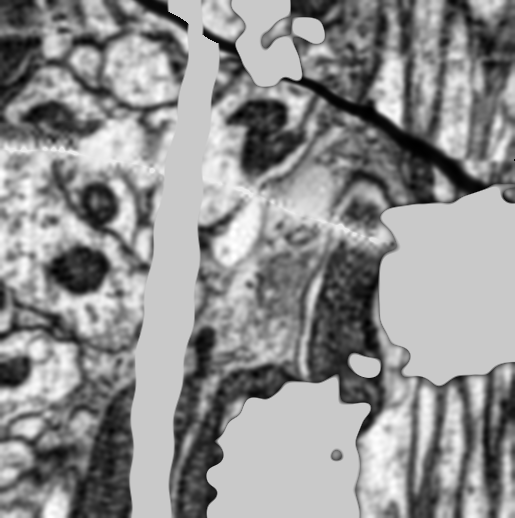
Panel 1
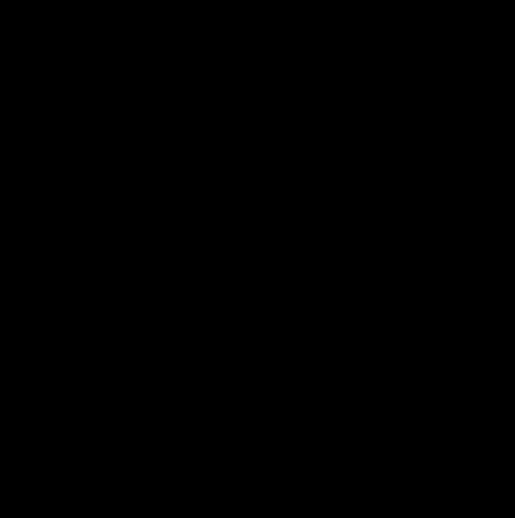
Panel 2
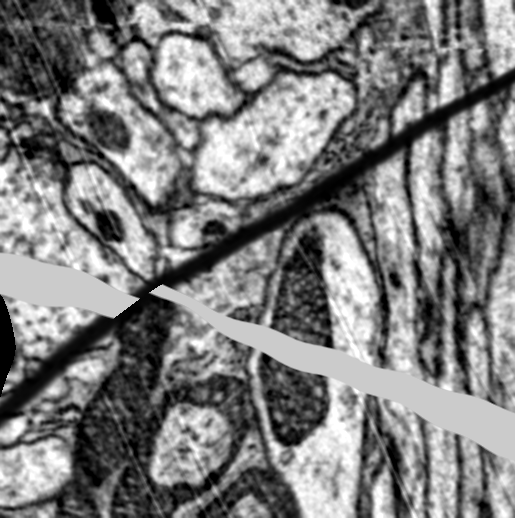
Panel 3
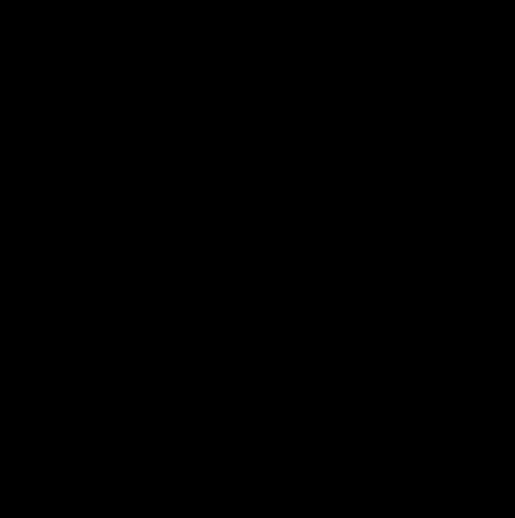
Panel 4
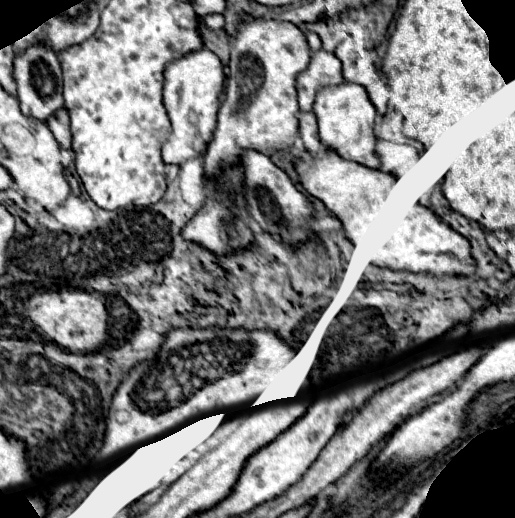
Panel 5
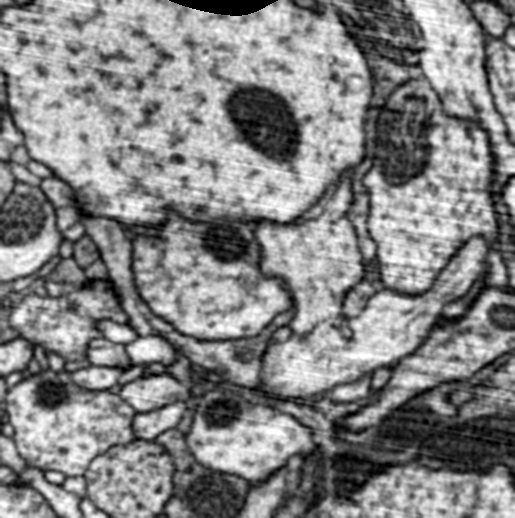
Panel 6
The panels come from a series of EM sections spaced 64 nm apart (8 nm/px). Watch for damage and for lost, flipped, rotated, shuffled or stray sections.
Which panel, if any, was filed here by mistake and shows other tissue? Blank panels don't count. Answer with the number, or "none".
6

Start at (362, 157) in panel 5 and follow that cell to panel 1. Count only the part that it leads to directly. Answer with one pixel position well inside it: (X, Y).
(139, 73)

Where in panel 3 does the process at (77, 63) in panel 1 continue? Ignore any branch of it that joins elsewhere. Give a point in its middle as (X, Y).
(137, 61)

